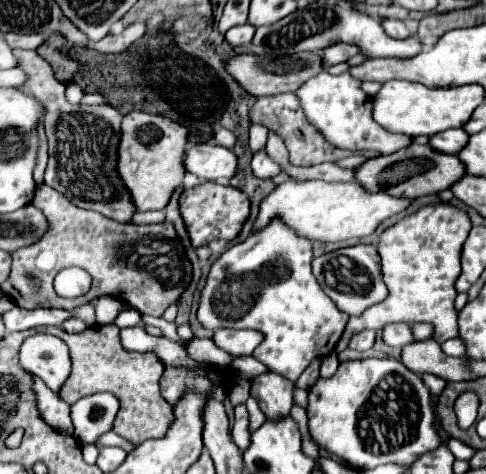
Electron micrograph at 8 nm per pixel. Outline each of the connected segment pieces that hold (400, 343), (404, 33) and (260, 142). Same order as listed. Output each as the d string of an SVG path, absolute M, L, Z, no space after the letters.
M389 324L383 328L383 342L389 346L397 346L403 348L411 342L415 342L413 332L411 332L411 324Z
M383 20L381 24L383 24L385 32L387 32L389 36L393 36L393 38L411 38L411 36L413 36L413 34L407 30L407 26L405 26L403 20Z
M251 124L251 130L249 130L249 146L251 146L251 150L253 152L257 152L257 148L261 150L263 146L265 146L265 142L267 142L267 128L263 126L263 124Z

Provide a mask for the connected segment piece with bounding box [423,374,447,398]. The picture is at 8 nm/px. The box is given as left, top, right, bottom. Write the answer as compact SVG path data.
M423 374L423 382L425 382L425 386L431 390L431 394L437 398L441 392L443 392L443 388L445 388L445 380L441 380L441 378L437 378L437 376L433 376L433 374Z

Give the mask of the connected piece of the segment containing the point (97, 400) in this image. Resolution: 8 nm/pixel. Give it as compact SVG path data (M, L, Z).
M109 392L85 396L71 406L75 438L81 444L97 444L99 436L109 432L119 410L119 400Z

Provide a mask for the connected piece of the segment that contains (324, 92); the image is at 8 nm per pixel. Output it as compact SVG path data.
M321 72L309 82L305 82L295 94L301 100L301 108L305 110L307 120L313 126L317 126L321 134L337 148L365 150L375 154L393 154L411 144L409 136L389 132L373 120L373 100L361 90L361 80L353 78L349 72L339 76Z

